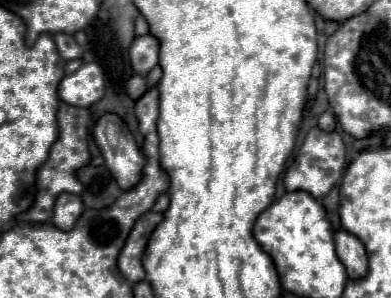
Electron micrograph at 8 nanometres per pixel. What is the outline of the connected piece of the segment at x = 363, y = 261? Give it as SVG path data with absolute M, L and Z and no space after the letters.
M337 231L335 243L337 243L337 257L345 265L349 279L365 277L369 271L369 259L363 243L347 231Z

